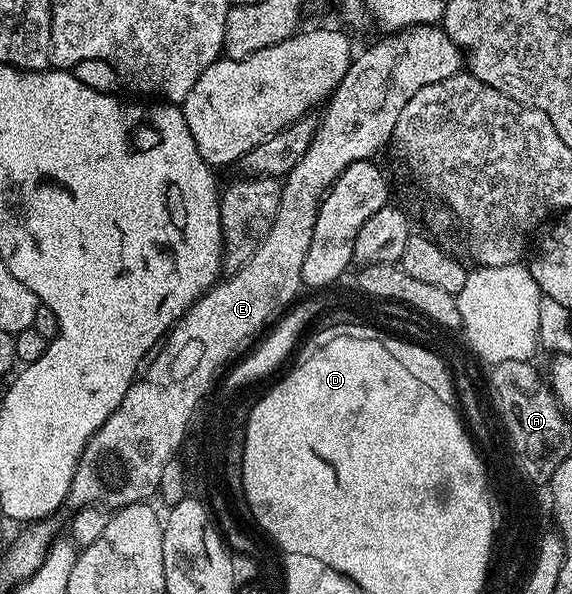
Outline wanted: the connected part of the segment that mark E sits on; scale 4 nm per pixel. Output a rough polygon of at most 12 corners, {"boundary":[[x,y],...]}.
{"boundary":[[436,25],[354,56],[267,239],[169,330],[91,435],[74,510],[150,500],[206,393],[298,300],[321,200],[411,95]]}

